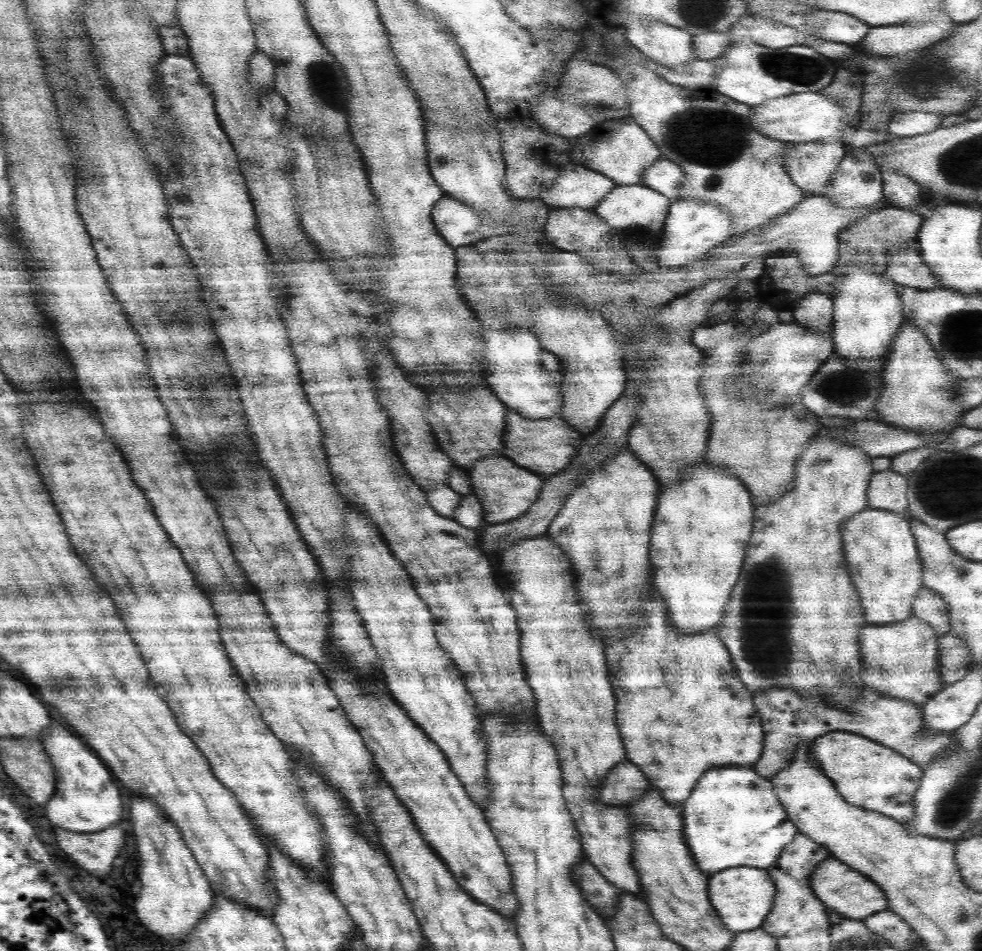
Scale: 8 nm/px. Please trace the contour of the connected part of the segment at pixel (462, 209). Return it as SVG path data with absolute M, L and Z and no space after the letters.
M444 198L436 204L434 220L440 226L438 232L450 246L466 246L488 238L490 231L486 233L486 230L497 223L492 220L492 214L490 216L482 210L478 212L472 206L460 204L450 198Z

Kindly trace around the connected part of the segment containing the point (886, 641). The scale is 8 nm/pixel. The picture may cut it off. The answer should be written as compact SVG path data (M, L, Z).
M912 616L894 624L864 626L859 643L861 659L864 661L862 670L863 676L866 676L866 686L876 690L879 696L894 697L897 700L924 706L925 702L943 689L944 679L942 679L940 650L938 650L939 636L922 619Z

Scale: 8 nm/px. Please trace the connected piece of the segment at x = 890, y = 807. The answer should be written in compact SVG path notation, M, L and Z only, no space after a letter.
M834 731L815 738L807 758L824 777L830 778L848 805L858 806L867 813L882 814L899 824L912 818L912 798L922 778L922 768L892 747L852 731Z

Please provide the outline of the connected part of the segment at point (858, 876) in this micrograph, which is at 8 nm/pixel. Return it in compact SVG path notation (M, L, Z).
M836 858L822 862L814 870L810 887L812 887L814 894L828 906L830 911L834 910L847 919L864 921L878 913L884 913L889 908L889 899L877 883L866 877L861 871Z

